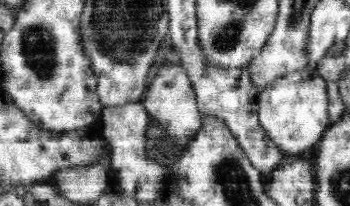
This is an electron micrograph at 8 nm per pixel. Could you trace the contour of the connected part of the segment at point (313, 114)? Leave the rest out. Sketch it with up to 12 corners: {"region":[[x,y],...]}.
{"region":[[315,66],[259,93],[259,120],[281,152],[310,154],[331,126]]}

